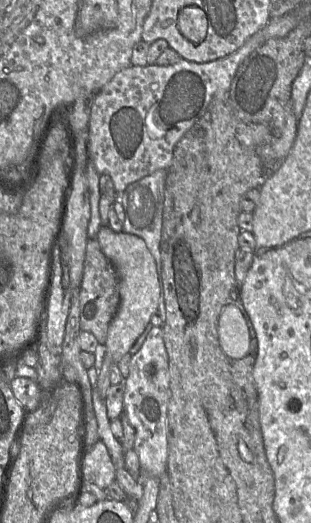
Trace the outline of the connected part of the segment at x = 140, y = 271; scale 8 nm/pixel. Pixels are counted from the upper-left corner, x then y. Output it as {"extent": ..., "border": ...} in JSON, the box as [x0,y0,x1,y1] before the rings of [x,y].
{"extent":[96,225,160,399],"border":[[[102,225],[96,239],[104,255],[114,266],[119,278],[120,303],[116,314],[111,320],[105,342],[106,354],[101,369],[97,374],[96,388],[99,395],[105,399],[111,386],[110,368],[130,351],[136,339],[143,333],[151,316],[158,309],[160,286],[156,262],[147,248],[145,241],[139,236],[113,231],[109,226]]]}

